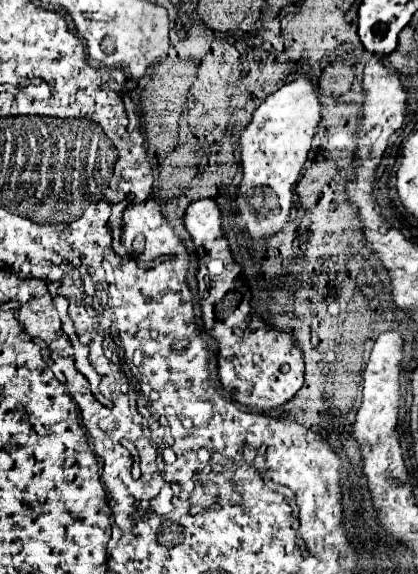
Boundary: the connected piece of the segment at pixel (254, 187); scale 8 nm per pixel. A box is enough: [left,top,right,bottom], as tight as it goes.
[238,74,322,240]

